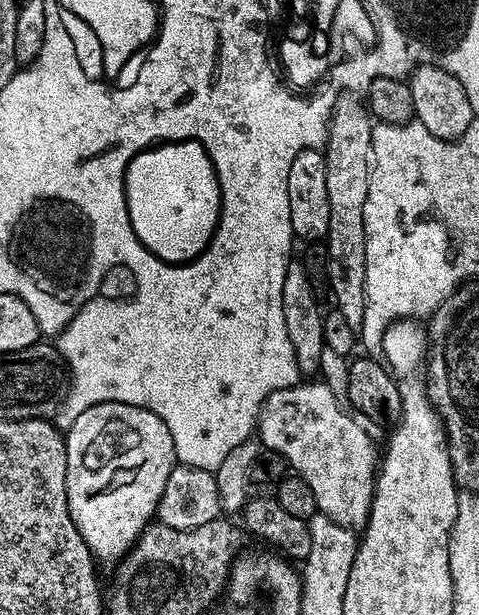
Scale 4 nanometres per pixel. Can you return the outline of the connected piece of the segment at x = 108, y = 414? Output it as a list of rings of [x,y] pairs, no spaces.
[[[101,403],[84,409],[84,413],[69,424],[65,437],[68,513],[95,560],[99,564],[117,564],[158,514],[164,485],[178,463],[172,433],[168,433],[168,425],[148,409],[123,403]]]

